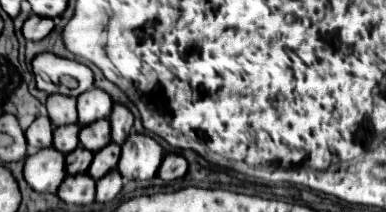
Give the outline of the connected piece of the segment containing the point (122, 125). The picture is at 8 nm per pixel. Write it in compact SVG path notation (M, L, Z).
M114 102L114 110L110 114L110 124L112 124L112 140L122 144L126 140L126 136L130 134L130 130L132 130L134 116L124 104Z

